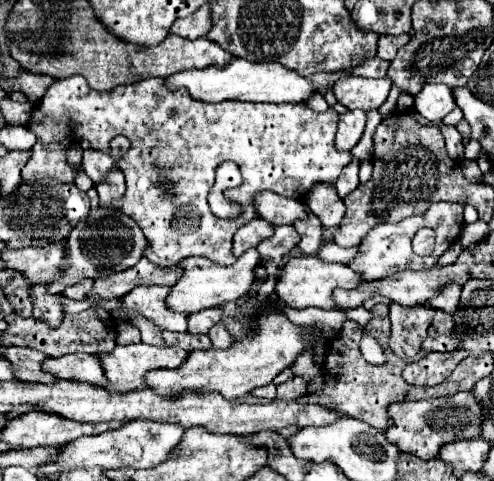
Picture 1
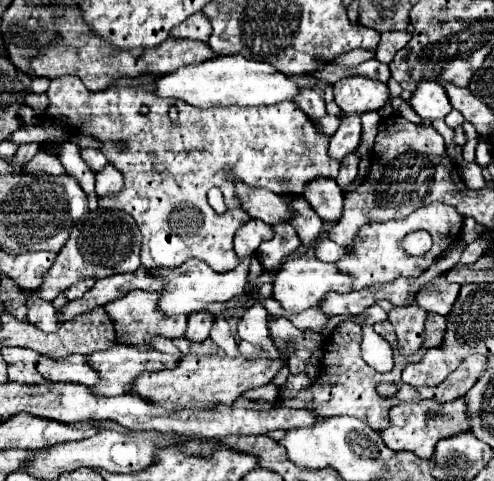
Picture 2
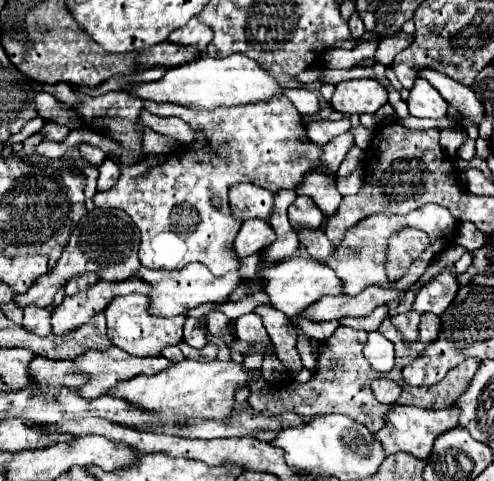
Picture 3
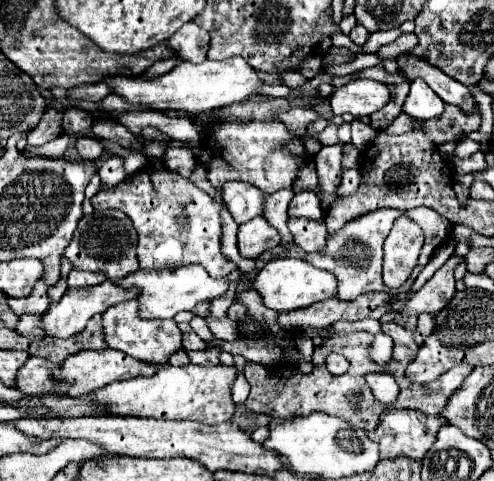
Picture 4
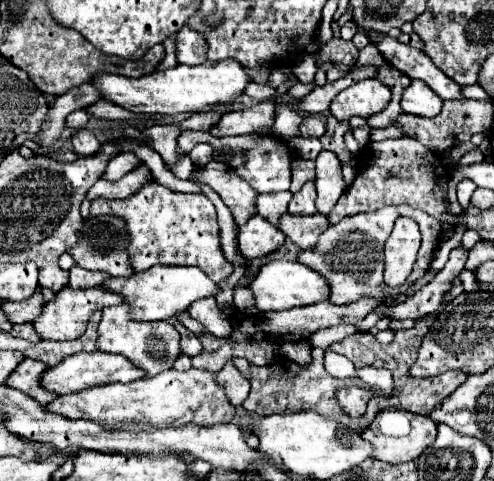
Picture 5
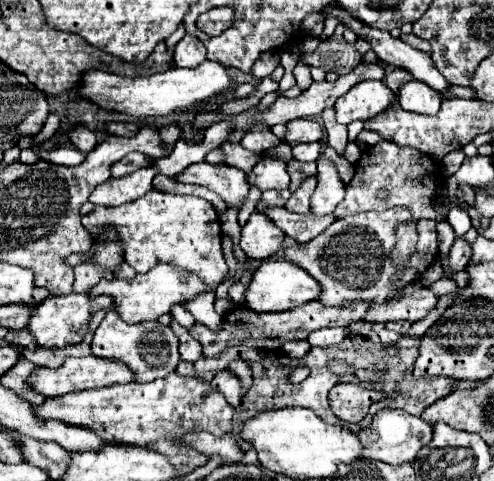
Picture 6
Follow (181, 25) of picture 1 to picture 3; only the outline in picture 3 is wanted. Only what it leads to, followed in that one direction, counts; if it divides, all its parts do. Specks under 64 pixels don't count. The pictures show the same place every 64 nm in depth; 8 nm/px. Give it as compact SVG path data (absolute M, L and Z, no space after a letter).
M196 16L168 36L168 42L180 44L180 46L192 46L198 54L206 52L206 46L210 44L210 40L212 40L212 30L208 30L208 26L198 22Z

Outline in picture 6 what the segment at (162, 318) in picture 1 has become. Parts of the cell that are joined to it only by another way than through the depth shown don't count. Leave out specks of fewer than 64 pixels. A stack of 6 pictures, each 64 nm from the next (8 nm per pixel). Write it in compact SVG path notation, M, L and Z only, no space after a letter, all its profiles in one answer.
M108 310L106 318L94 332L92 340L92 356L118 360L134 374L134 382L152 382L156 378L164 378L176 370L180 362L178 354L178 340L172 334L170 326L162 326L160 322L140 322L140 324L126 324L116 316L114 310Z

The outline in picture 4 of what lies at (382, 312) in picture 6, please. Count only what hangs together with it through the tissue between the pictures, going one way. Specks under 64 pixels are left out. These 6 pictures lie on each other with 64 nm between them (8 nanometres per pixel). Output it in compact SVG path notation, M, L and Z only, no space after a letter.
M452 254L448 258L448 262L418 290L412 294L412 298L400 308L402 316L408 316L408 314L422 314L422 312L428 312L432 316L436 316L448 302L450 298L454 296L454 268L464 262L462 256L456 256Z

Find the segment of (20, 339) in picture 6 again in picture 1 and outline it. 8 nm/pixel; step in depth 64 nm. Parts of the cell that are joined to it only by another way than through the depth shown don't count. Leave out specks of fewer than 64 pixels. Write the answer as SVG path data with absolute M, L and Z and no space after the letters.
M44 284L32 286L30 294L32 294L32 318L44 320L48 326L60 326L62 324L62 296L48 296L48 292L44 292Z

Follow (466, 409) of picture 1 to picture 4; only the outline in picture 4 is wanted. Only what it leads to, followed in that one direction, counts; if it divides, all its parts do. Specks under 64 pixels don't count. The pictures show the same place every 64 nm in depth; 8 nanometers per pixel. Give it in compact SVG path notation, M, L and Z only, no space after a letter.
M390 408L382 412L382 418L376 430L366 432L366 436L380 446L380 460L392 460L398 456L406 456L418 462L424 458L424 452L428 452L428 448L432 448L432 444L436 442L436 432L440 424L446 424L446 420L440 416L424 416L422 412Z

